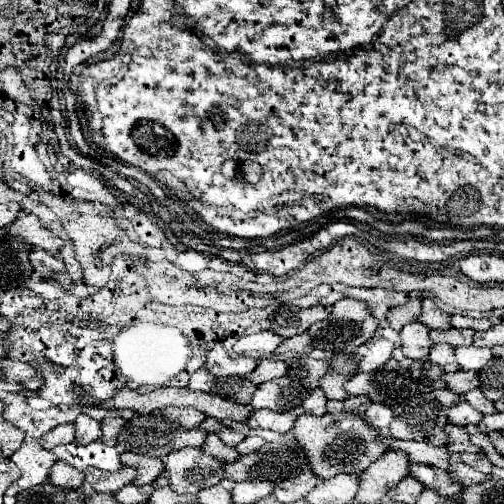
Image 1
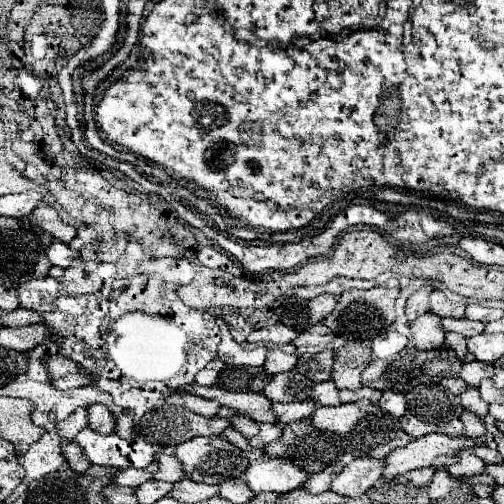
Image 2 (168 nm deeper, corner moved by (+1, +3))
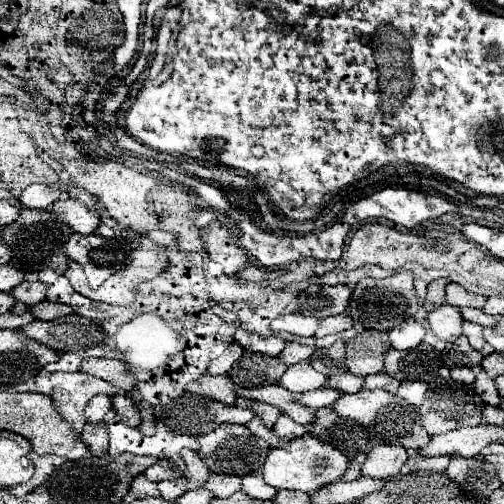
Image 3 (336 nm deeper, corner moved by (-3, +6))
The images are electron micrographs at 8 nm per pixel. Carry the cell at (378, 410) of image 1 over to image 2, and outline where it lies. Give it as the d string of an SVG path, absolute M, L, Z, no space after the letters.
M384 391L380 397L380 407L382 411L394 415L394 417L402 417L406 411L406 395L404 393L394 393L394 391Z

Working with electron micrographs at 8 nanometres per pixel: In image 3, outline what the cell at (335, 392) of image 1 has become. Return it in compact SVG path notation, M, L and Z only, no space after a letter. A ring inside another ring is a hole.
M364 330L364 334L346 342L346 370L354 376L368 376L382 372L382 362L390 348L390 344L384 340L386 332ZM366 332L374 336L364 336Z

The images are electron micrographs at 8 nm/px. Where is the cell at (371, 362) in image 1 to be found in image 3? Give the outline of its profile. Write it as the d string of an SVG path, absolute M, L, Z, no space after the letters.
M408 320L408 322L402 322L396 328L392 328L388 332L388 340L394 350L410 350L422 342L424 334L426 334L424 326L420 326L414 320Z

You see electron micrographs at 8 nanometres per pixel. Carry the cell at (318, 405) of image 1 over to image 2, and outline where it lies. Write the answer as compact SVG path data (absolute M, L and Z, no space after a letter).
M332 381L326 383L316 383L314 391L312 391L312 399L318 401L318 405L340 405L340 397L338 397L338 387Z

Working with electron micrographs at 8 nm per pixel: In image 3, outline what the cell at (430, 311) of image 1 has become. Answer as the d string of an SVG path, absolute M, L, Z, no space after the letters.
M448 284L446 286L446 304L452 304L456 308L464 308L464 306L472 306L472 308L482 308L486 302L484 296L476 296L468 290L464 290L458 284Z

